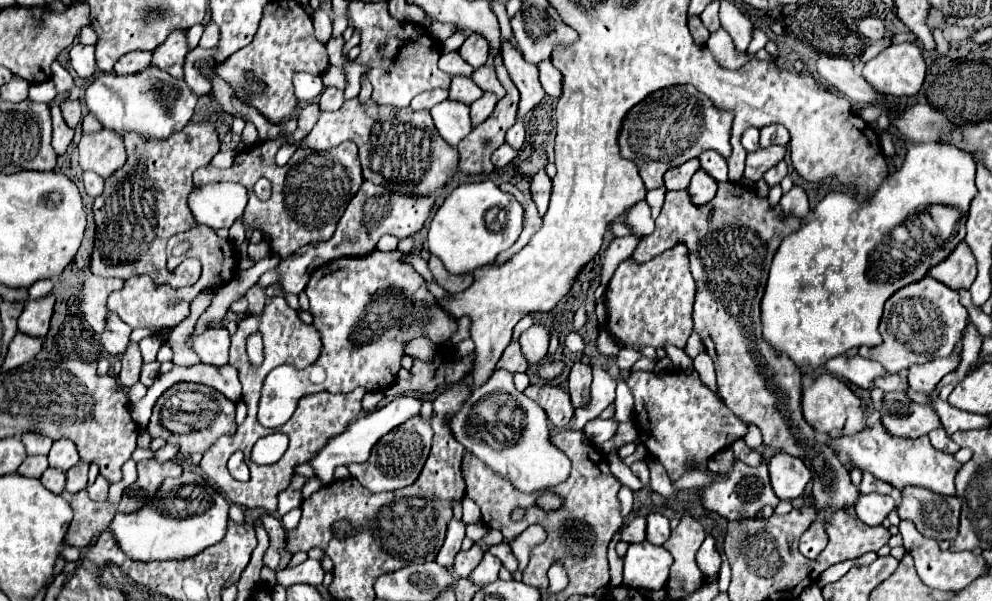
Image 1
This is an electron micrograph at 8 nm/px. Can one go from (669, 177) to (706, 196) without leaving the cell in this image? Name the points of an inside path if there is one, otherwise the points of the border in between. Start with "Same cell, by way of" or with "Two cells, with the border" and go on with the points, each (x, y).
Two cells, with the border (688, 189), (692, 176), (694, 176), (694, 174), (699, 169), (701, 169)

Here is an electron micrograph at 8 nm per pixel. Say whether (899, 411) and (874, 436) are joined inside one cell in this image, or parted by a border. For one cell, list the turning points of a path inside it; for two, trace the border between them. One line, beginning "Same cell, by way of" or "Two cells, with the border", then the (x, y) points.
Two cells, with the border (881, 420), (881, 423), (885, 426), (885, 431), (888, 431), (889, 435), (908, 437), (909, 439), (916, 439), (920, 436), (928, 435)

